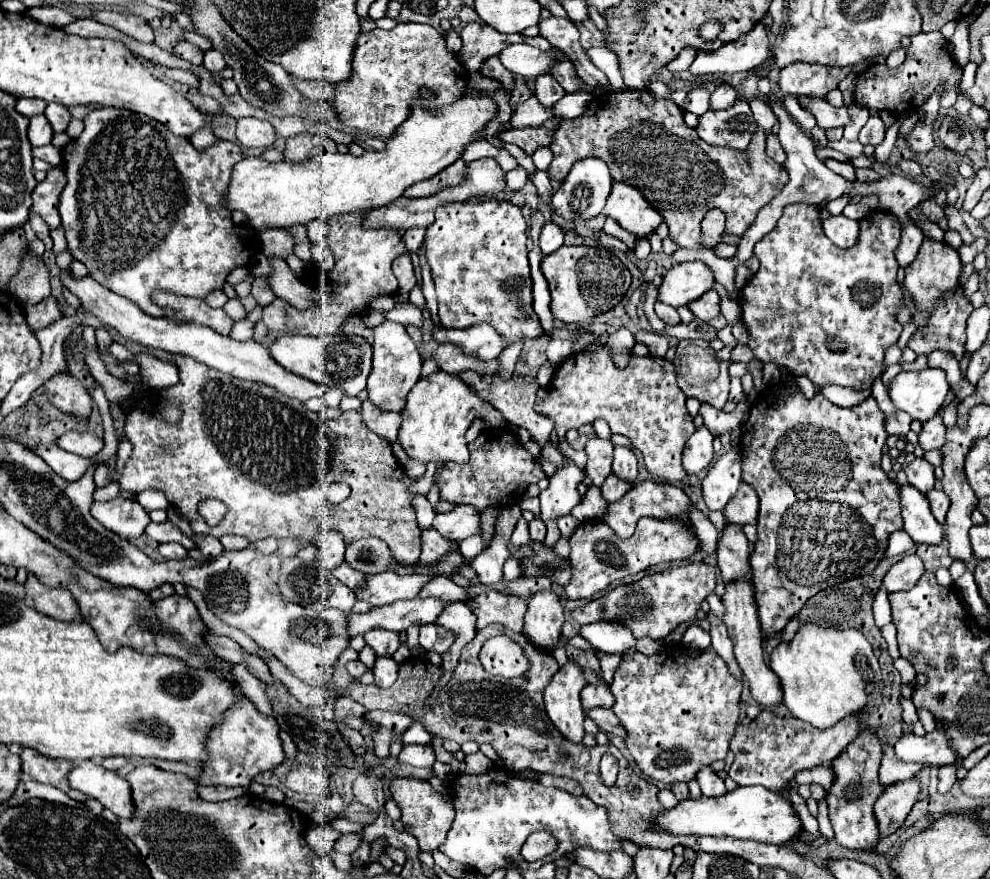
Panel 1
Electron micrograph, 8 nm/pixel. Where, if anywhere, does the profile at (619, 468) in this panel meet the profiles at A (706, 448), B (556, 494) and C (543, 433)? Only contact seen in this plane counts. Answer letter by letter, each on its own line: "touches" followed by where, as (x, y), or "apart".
A: apart
B: apart
C: apart

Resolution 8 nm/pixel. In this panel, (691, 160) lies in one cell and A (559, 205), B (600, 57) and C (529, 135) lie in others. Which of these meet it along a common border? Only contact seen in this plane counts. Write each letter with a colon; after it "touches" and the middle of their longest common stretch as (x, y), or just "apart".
A: touches (594, 157)
B: touches (618, 90)
C: touches (553, 132)

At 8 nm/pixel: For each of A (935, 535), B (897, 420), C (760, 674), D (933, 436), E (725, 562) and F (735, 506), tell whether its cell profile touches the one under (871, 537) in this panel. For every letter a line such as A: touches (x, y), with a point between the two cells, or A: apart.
A: touches (900, 508)
B: touches (885, 425)
C: touches (757, 612)
D: apart
E: touches (750, 565)
F: touches (757, 496)

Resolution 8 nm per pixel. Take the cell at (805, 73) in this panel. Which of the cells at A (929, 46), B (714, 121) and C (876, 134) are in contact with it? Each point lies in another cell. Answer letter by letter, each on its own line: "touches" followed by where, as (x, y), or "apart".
A: touches (866, 69)
B: apart
C: apart

